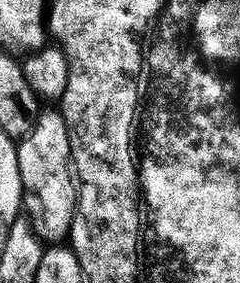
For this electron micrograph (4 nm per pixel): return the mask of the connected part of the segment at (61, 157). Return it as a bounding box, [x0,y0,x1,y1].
[16,109,78,243]

